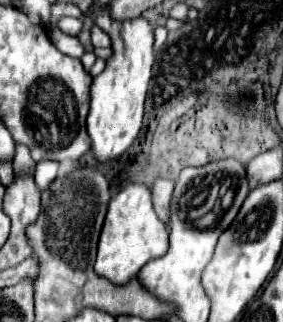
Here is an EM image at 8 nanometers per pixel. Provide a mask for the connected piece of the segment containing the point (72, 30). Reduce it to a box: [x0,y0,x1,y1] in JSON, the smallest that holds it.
[57,17,81,35]

